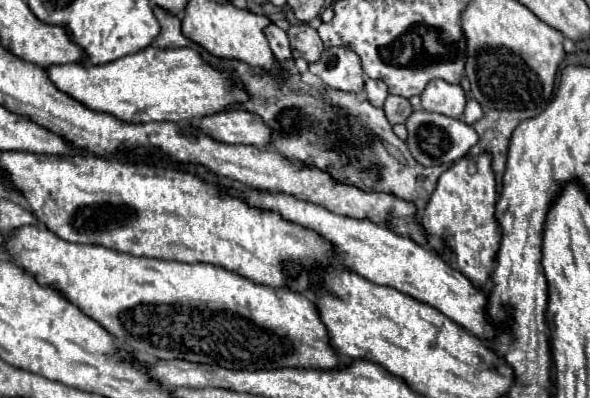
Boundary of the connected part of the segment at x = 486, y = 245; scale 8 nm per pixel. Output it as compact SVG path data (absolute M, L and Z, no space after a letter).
M480 152L478 156L464 156L456 160L440 178L436 184L434 194L430 196L430 202L422 214L422 226L428 230L428 242L434 250L442 250L442 244L448 246L454 256L458 270L470 278L476 286L484 286L484 280L488 274L494 270L494 258L500 248L500 224L496 220L496 180L494 180L494 170L492 170L492 154L490 152Z

